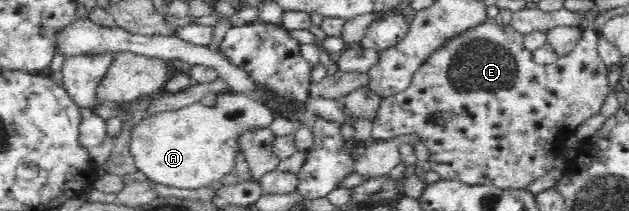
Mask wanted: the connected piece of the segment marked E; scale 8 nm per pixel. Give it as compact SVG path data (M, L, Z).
M487 19L480 26L474 26L473 29L458 34L457 37L446 42L441 49L434 51L434 54L429 56L426 62L414 73L411 85L406 90L381 100L378 116L373 121L371 141L386 141L400 135L417 134L430 152L430 158L427 161L430 163L430 169L435 171L440 179L458 180L468 185L492 185L501 189L528 188L532 182L544 177L554 169L556 159L566 152L566 142L569 137L575 135L576 129L584 120L600 114L607 94L612 92L612 88L608 84L609 67L604 64L598 52L599 32L592 27L583 27L579 36L577 45L568 54L559 56L550 64L539 65L533 61L532 51L524 46L521 32L514 30L511 25L502 27L494 20Z

